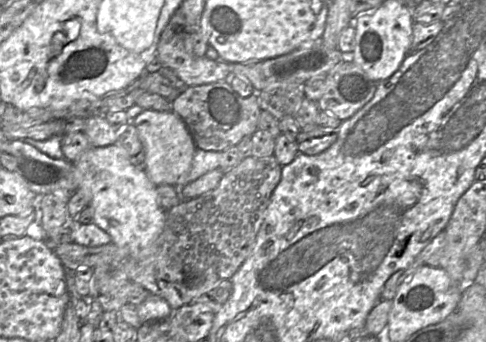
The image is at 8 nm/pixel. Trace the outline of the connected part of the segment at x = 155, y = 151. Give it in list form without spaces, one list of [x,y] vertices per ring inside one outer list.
[[[143,110],[133,120],[144,147],[144,171],[154,185],[175,186],[178,179],[190,169],[196,145],[186,124],[172,110]]]

